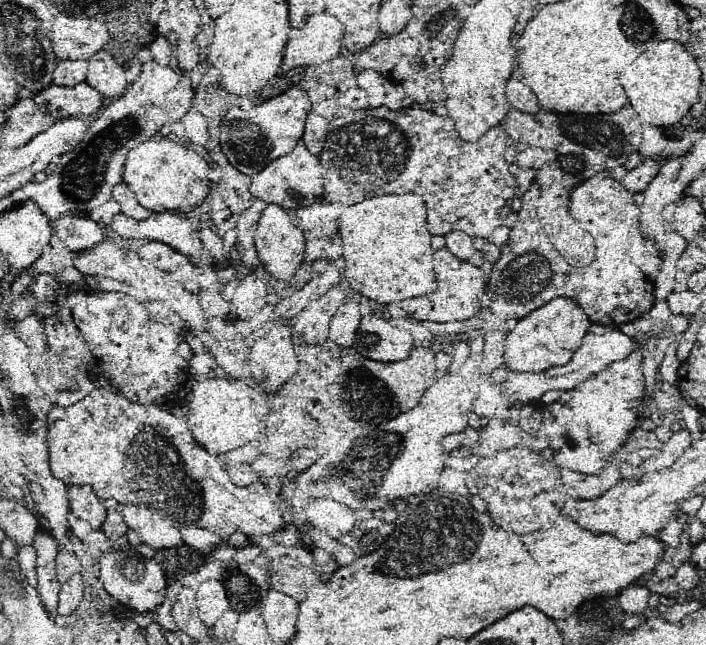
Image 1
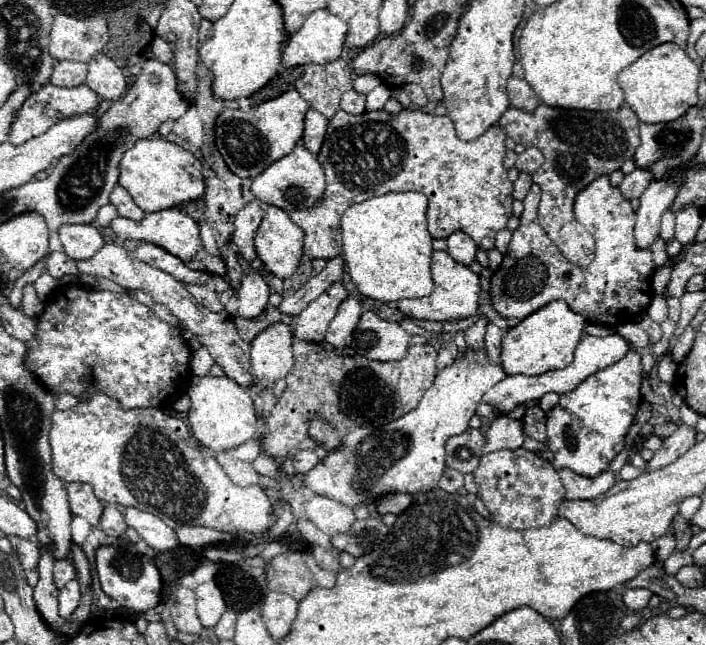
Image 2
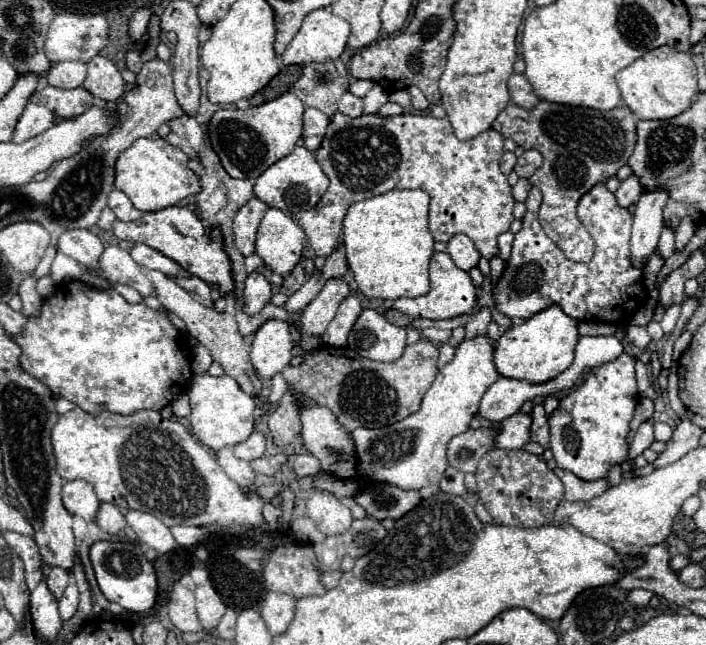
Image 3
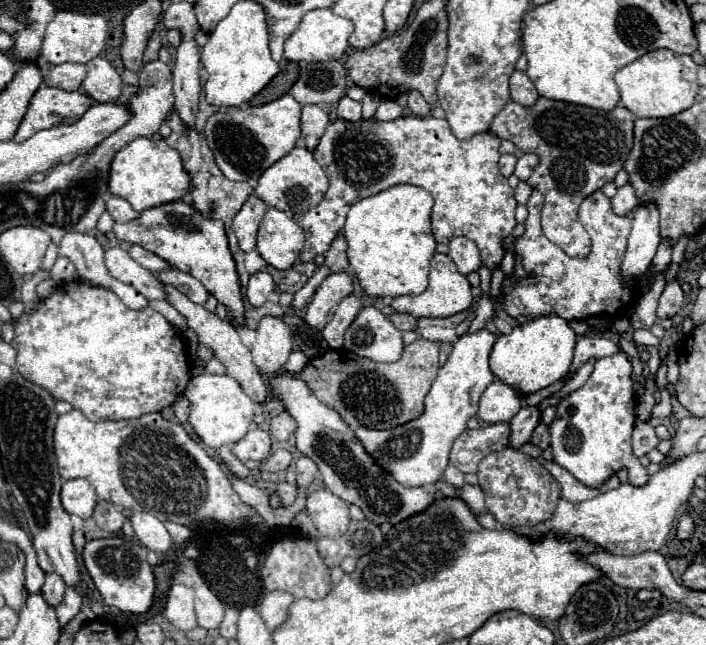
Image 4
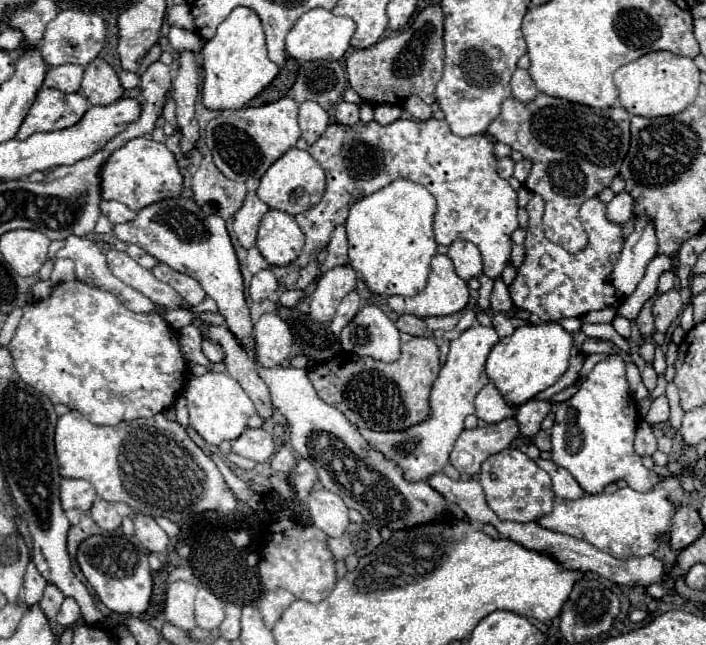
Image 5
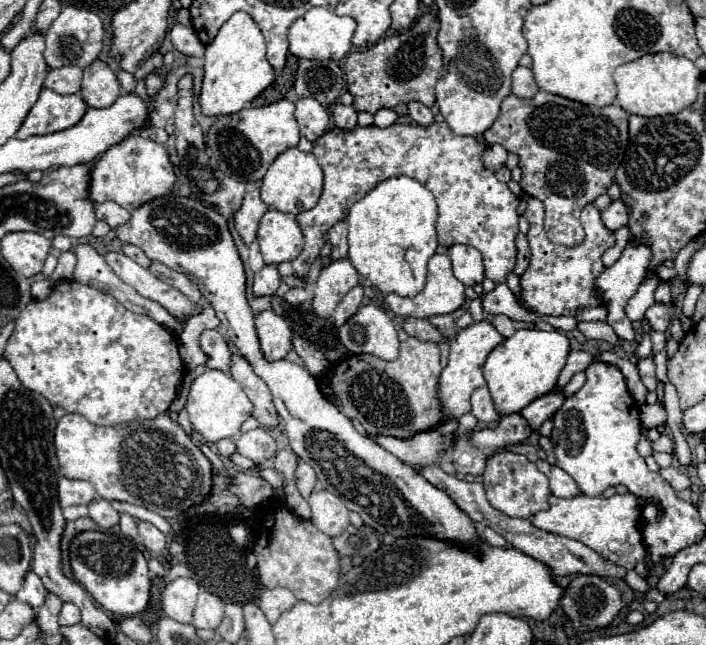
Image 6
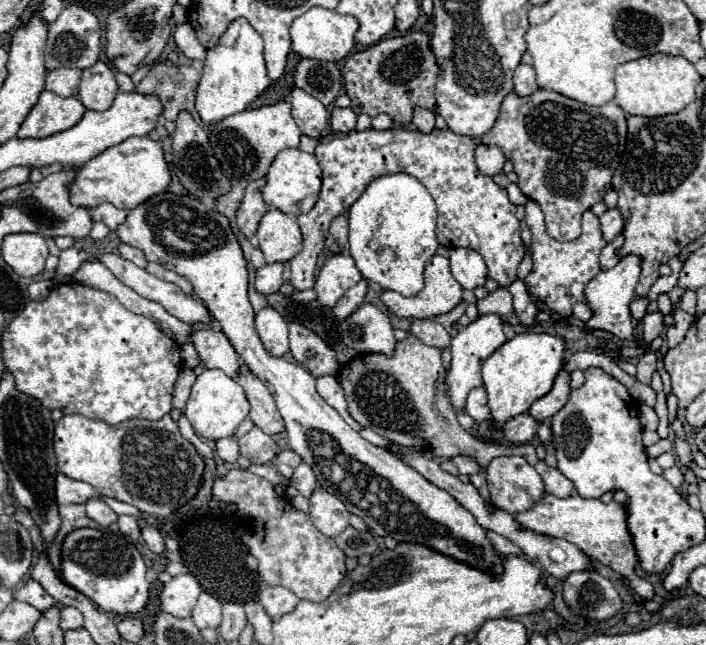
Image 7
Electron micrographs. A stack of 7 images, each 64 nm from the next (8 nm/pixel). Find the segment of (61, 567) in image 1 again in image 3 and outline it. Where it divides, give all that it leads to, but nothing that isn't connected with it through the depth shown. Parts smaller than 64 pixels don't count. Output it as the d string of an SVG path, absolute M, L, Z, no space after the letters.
M50 568L48 570L46 584L48 584L48 590L52 592L52 596L56 600L60 600L60 596L64 594L64 588L68 586L68 582L70 582L70 572L66 572L62 568Z

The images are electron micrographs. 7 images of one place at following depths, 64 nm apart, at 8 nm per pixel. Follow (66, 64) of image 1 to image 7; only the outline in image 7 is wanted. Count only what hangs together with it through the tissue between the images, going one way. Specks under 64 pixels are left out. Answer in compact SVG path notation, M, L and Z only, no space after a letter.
M58 68L46 74L46 90L58 96L76 96L80 86L80 68Z

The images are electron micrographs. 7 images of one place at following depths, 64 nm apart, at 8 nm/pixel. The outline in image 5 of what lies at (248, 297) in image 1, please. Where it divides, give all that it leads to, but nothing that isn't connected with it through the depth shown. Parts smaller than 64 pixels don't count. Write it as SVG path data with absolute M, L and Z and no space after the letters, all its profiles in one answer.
M270 268L254 274L252 278L252 284L250 284L250 298L254 302L260 302L264 298L268 298L274 290L278 288L278 280L274 276L274 272Z

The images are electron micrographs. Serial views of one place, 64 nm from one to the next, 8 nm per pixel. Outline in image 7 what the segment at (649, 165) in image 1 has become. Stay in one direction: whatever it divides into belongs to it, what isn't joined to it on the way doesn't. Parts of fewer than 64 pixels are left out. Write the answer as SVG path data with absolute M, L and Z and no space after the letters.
M614 208L614 210L606 210L602 216L600 216L600 230L602 230L602 236L606 242L612 242L624 228L624 220L620 216L620 212Z

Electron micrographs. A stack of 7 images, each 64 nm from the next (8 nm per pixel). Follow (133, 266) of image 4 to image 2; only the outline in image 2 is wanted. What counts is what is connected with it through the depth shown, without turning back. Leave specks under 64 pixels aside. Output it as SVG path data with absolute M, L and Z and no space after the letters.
M110 242L110 244L104 244L104 248L94 258L86 262L78 262L78 268L80 272L86 272L86 274L104 276L122 288L142 290L140 276L132 270L132 262L134 260L126 248Z

